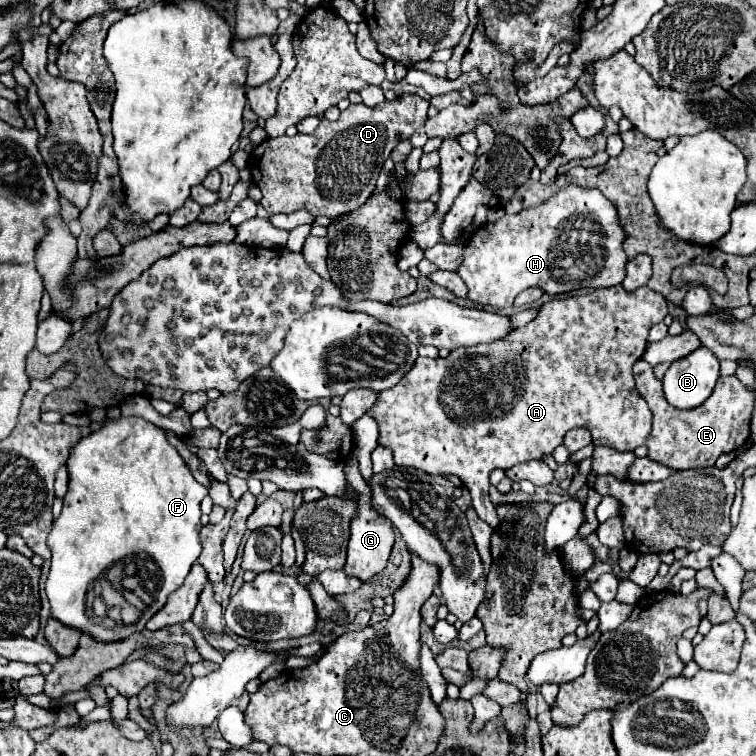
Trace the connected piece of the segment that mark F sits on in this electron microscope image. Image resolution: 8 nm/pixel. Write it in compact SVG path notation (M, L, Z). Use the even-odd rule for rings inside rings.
M132 416L132 418L120 418L112 420L108 418L104 426L86 438L78 440L72 446L70 458L68 458L68 492L64 496L64 508L62 514L54 520L54 528L48 538L48 546L52 550L52 568L46 580L46 594L50 598L52 616L66 626L80 628L82 632L92 634L98 640L110 642L118 638L126 638L132 632L145 628L150 616L154 616L164 604L170 592L178 590L188 576L192 564L200 556L200 502L208 494L208 488L198 484L188 470L186 462L180 458L174 446L168 442L166 430L158 428L156 424ZM146 552L160 568L162 572L162 585L158 592L158 600L153 602L142 613L136 624L116 624L114 628L106 628L86 614L86 592L92 580L96 580L104 568L114 564L116 560L128 556L128 554L140 554Z

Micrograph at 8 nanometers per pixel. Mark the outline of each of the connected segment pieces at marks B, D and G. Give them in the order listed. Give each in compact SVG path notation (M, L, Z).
M700 346L692 354L672 362L662 386L666 400L682 410L692 410L708 400L720 378L720 360Z
M400 94L396 100L384 100L382 104L374 106L374 108L366 106L364 102L352 104L348 110L344 110L344 112L340 114L340 118L338 118L336 122L324 122L324 118L322 118L322 120L320 120L320 126L318 126L312 134L296 134L294 138L290 138L290 136L266 138L262 144L256 146L256 150L252 150L250 160L248 160L248 170L250 170L250 174L252 174L252 180L254 180L254 184L262 190L262 200L260 200L260 204L268 210L268 214L290 214L290 212L296 212L296 210L306 210L306 212L310 212L312 216L326 216L326 218L338 218L338 216L342 216L342 214L348 214L348 212L356 210L358 206L362 206L362 204L372 196L372 192L374 192L374 188L376 188L376 178L378 178L378 174L380 174L380 168L382 168L382 164L388 160L392 148L394 148L400 140L410 138L410 136L416 132L416 128L420 128L420 126L426 122L426 118L428 118L428 116L426 116L428 106L430 106L430 102L424 100L424 98L420 98L420 96L416 96L416 94Z
M351 453L345 460L344 472L346 479L358 492L358 514L356 518L352 520L352 526L350 526L350 542L348 542L348 560L346 560L346 566L344 566L344 572L348 576L356 576L360 578L362 582L370 580L372 576L380 574L386 564L388 564L388 558L390 558L390 552L392 552L392 546L394 546L394 528L390 522L386 522L386 518L382 518L382 514L378 514L372 506L372 498L370 498L370 486L367 485L362 478L358 468L357 457Z

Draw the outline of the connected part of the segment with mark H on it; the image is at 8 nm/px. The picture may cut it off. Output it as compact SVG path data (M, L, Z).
M568 184L540 206L526 208L518 214L504 214L492 224L482 224L464 244L464 260L458 266L458 276L468 284L468 300L476 304L490 304L492 308L510 308L514 298L532 286L540 286L546 294L566 294L580 288L606 288L624 280L624 266L628 262L624 252L626 232L618 222L614 204L594 188Z

